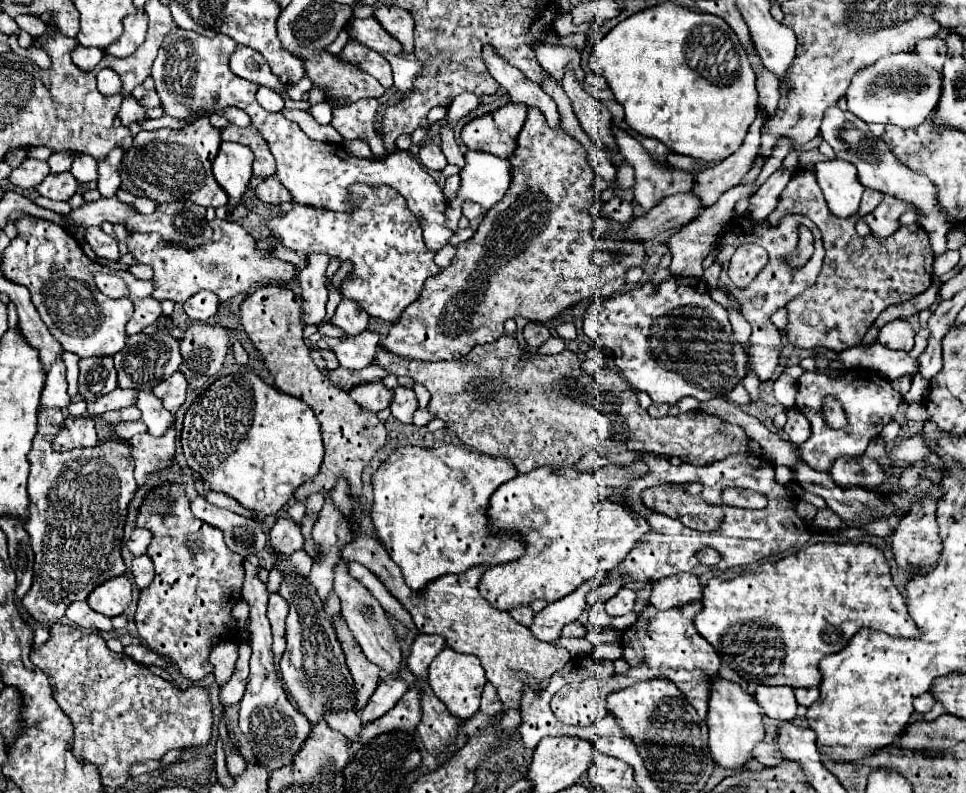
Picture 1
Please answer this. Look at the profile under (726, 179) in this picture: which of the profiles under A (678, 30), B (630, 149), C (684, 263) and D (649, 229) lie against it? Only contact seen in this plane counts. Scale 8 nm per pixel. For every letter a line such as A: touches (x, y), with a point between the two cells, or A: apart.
A: touches (744, 136)
B: touches (694, 182)
C: touches (721, 195)
D: touches (699, 198)

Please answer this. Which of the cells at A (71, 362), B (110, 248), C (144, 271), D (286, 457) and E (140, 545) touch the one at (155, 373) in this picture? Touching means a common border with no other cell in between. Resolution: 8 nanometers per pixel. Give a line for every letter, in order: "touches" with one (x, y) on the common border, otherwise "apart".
A: apart
B: apart
C: apart
D: apart
E: apart

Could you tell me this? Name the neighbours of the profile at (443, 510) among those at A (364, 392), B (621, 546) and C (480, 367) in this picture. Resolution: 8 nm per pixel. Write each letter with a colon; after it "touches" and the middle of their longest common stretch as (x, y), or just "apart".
A: apart
B: touches (505, 531)
C: touches (494, 455)

